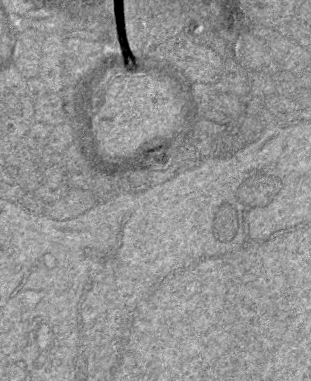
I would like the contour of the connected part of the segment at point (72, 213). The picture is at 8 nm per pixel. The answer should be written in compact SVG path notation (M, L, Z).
M70 188L70 190L54 203L47 203L47 215L55 220L75 218L96 204L91 190Z

